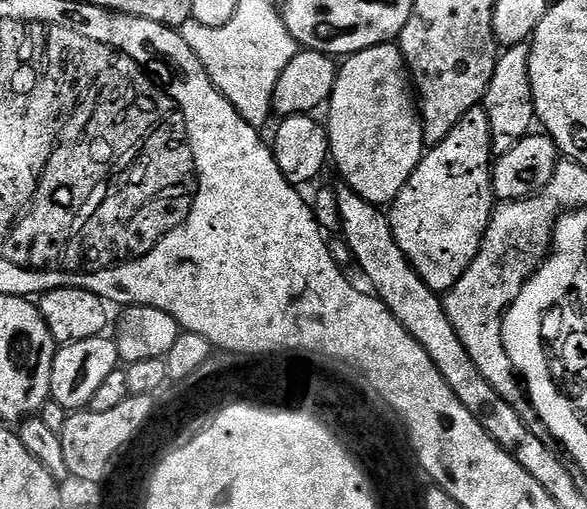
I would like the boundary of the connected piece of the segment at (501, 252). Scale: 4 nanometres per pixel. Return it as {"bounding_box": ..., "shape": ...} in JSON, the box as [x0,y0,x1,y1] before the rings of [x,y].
{"bounding_box":[443,199,549,401],"shape":[[[522,199],[519,203],[500,202],[496,206],[491,212],[491,220],[485,237],[481,241],[481,249],[477,257],[473,257],[469,269],[465,269],[457,285],[453,285],[443,299],[443,307],[447,311],[449,321],[457,337],[461,337],[461,345],[465,345],[469,357],[473,357],[473,365],[477,365],[481,377],[485,377],[485,381],[489,381],[489,385],[493,385],[497,393],[501,393],[512,401],[518,400],[518,395],[521,395],[521,387],[512,372],[511,362],[503,348],[503,315],[511,308],[513,301],[517,301],[521,289],[535,276],[535,272],[539,270],[539,266],[549,254],[545,237],[539,231],[531,235],[531,207],[535,207],[535,203],[528,203],[526,199]]]}

